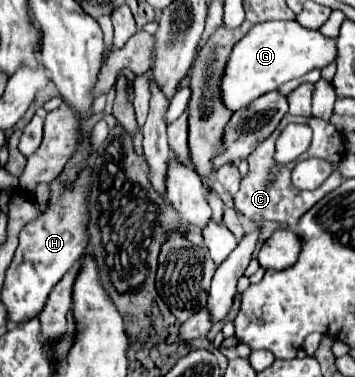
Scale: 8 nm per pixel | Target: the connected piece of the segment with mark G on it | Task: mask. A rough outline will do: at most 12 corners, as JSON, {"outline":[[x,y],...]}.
{"outline":[[262,22],[222,76],[230,112],[336,60],[336,40]]}

